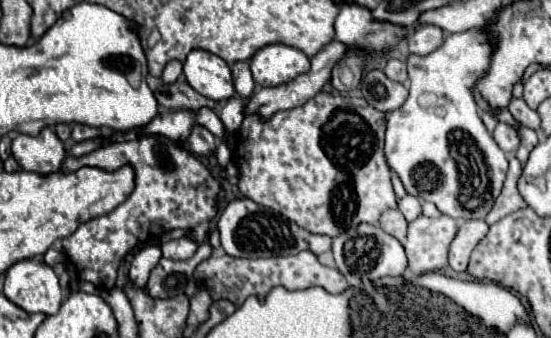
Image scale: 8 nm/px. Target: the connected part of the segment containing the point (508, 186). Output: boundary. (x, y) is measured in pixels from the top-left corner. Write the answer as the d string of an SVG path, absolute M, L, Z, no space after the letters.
M513 156L513 158L509 160L509 172L507 172L503 190L501 190L499 198L495 200L491 212L489 212L487 218L485 218L487 224L495 224L495 222L499 222L501 218L505 218L507 214L511 214L511 212L515 212L515 210L521 210L521 208L527 208L523 196L521 196L519 190L517 190L517 180L521 178L521 168L523 168L521 162Z

